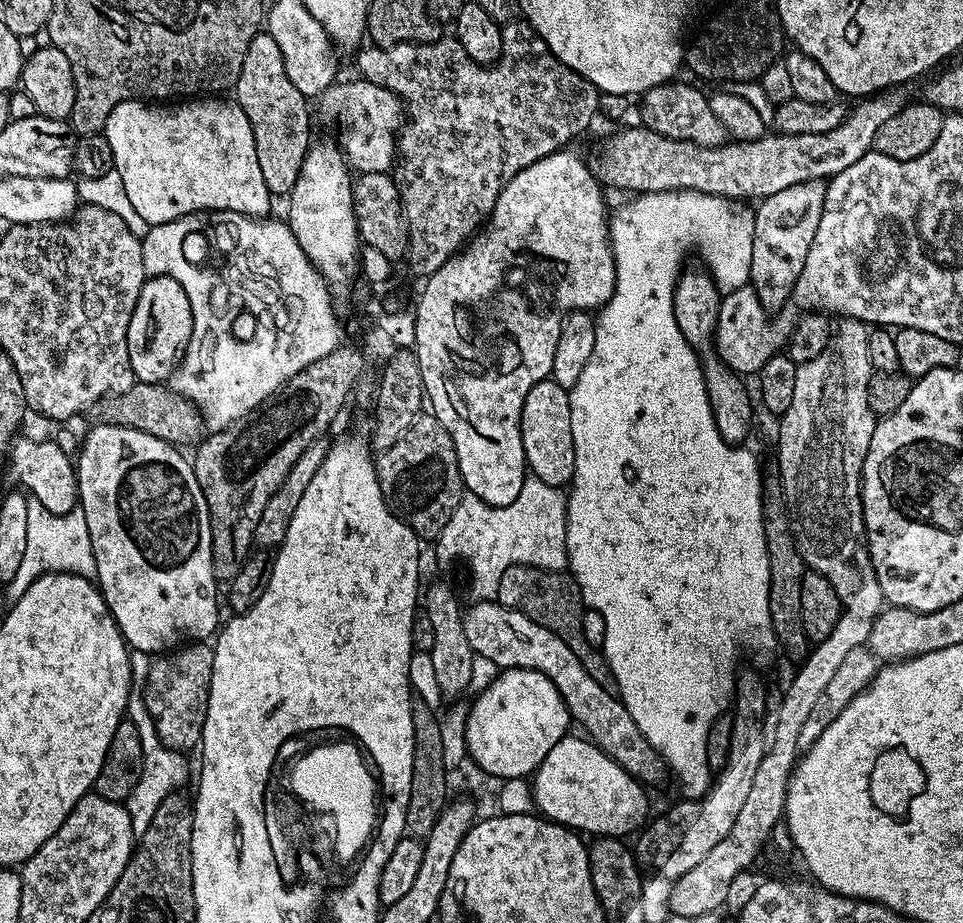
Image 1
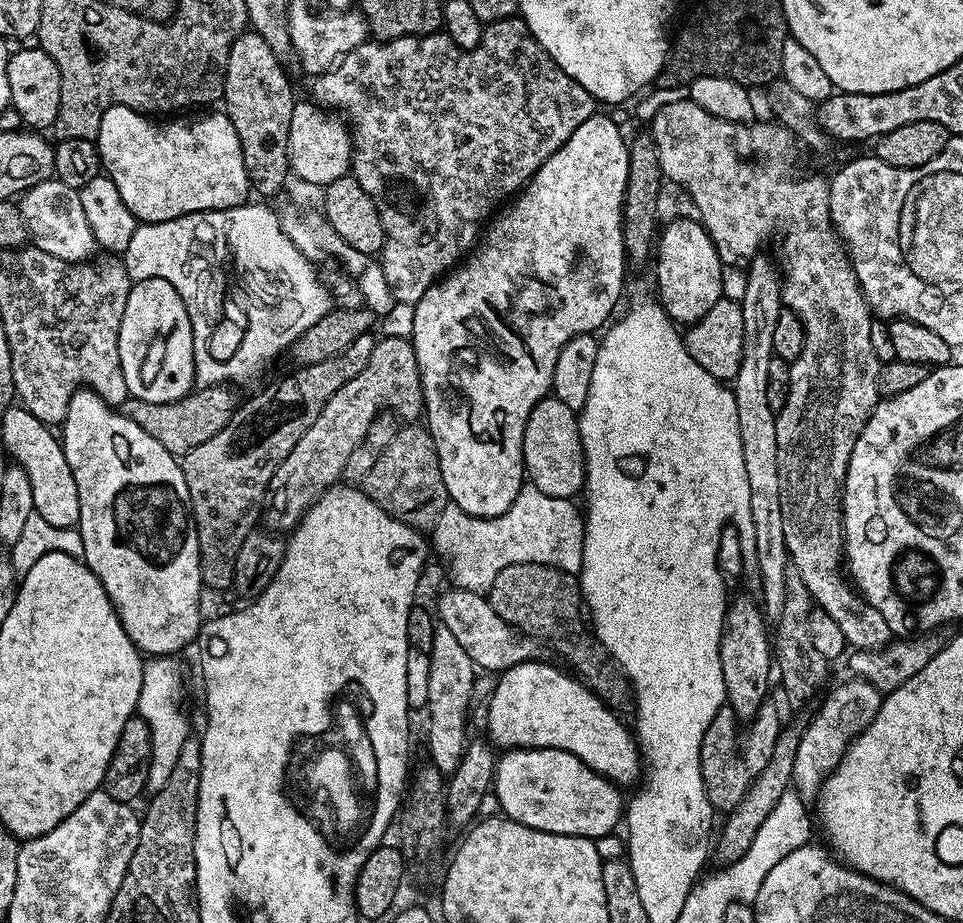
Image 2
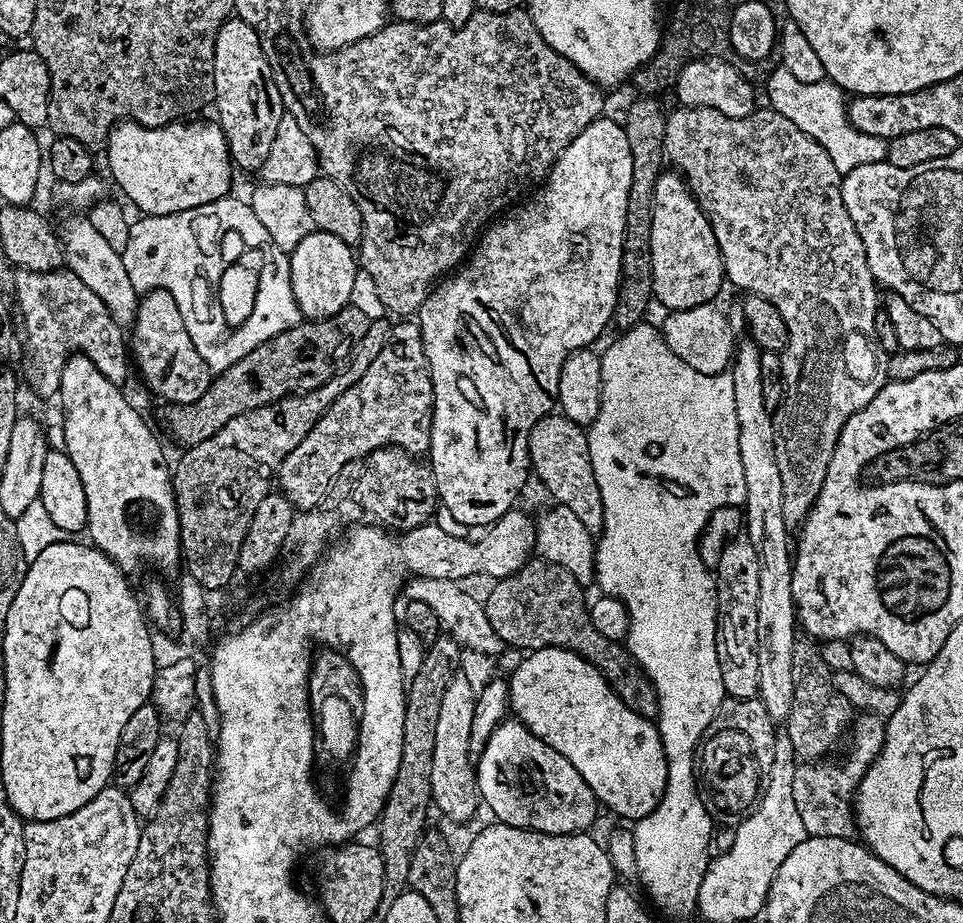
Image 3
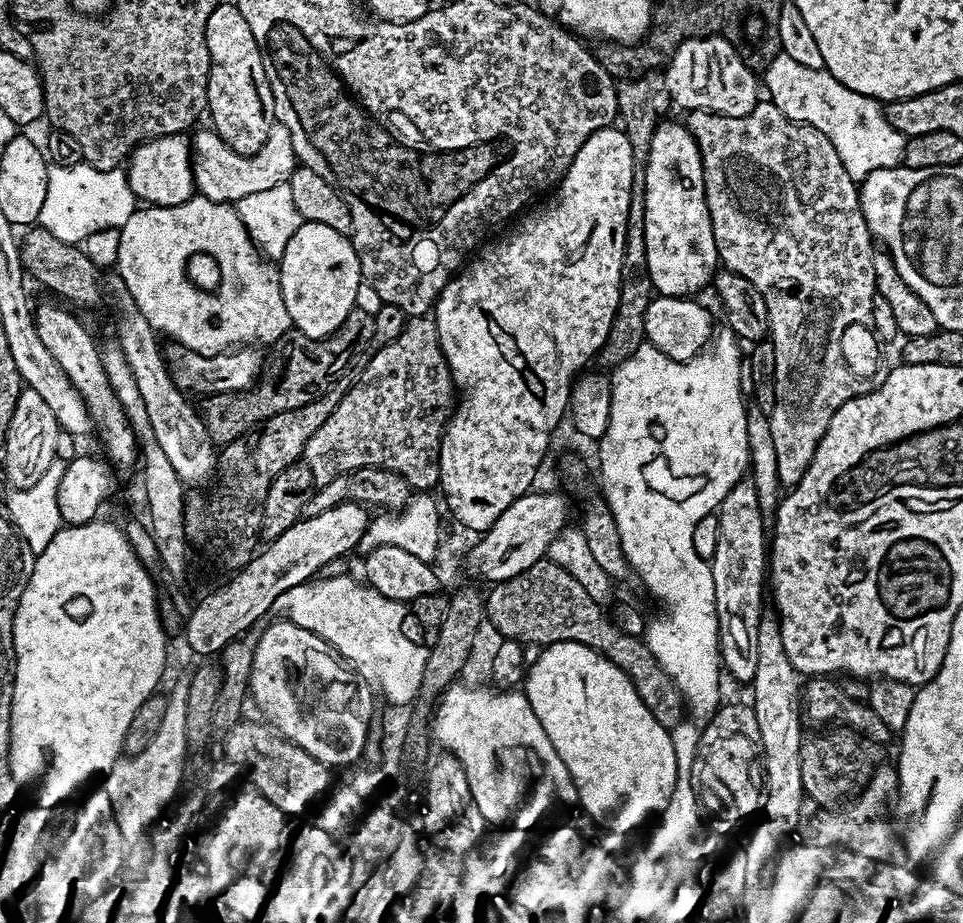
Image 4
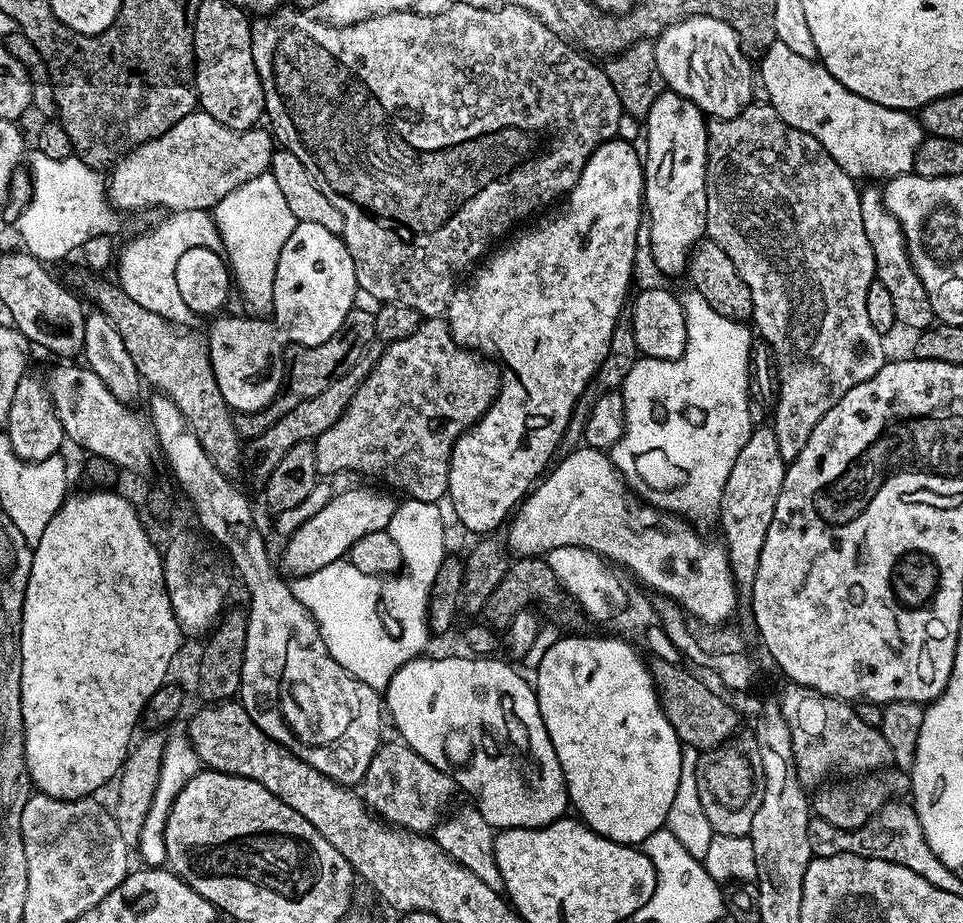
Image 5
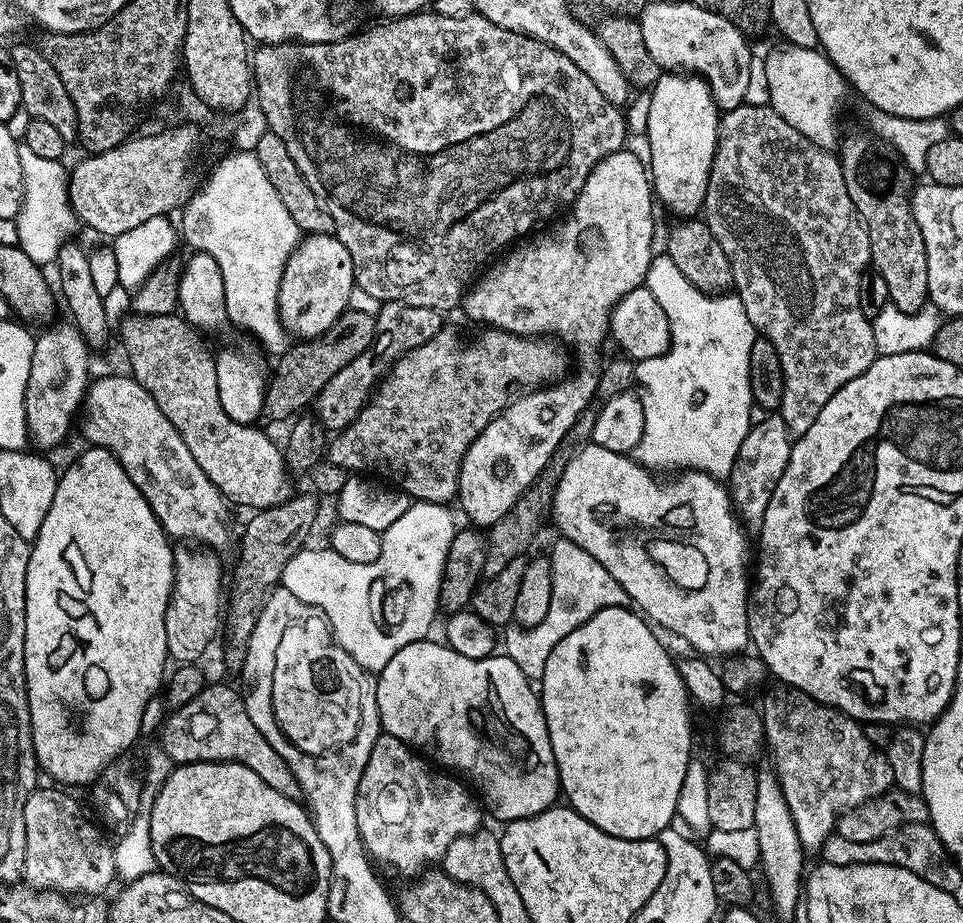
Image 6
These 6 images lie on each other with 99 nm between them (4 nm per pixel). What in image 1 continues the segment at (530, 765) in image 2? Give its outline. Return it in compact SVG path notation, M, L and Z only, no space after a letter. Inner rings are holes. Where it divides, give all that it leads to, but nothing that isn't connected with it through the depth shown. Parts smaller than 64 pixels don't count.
M574 736L561 738L531 777L532 798L539 815L577 833L589 832L592 838L627 838L631 832L639 833L650 820L645 785L591 739L575 740Z

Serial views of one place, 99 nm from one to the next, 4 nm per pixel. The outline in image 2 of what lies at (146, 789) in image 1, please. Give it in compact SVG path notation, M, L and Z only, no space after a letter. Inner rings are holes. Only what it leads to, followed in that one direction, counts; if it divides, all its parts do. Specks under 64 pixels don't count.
M148 656L142 670L142 690L138 690L136 710L138 715L150 726L150 774L148 775L149 793L162 790L166 778L170 778L170 770L174 770L174 762L178 762L178 754L182 754L184 741L189 739L188 716L180 705L184 690L184 672L180 669L179 659L171 656Z

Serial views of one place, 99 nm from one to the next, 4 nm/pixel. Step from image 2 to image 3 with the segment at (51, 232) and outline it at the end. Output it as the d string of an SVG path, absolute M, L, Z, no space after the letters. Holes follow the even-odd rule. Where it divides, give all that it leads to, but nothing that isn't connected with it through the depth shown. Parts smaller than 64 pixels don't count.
M86 216L72 221L67 226L66 232L62 234L62 243L65 267L78 278L82 278L82 282L86 282L86 286L90 286L90 290L94 290L98 298L102 298L102 302L110 310L114 322L121 330L131 329L136 321L138 289L131 285L130 274L126 274L123 255L108 244Z

